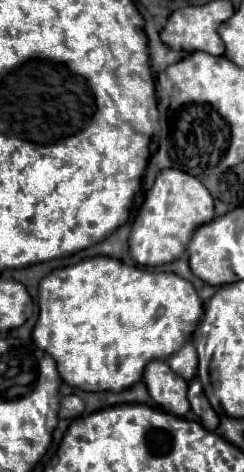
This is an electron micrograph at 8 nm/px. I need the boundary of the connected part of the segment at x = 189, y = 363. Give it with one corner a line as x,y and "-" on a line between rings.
191,341
187,345
183,345
183,349
179,349
179,353
173,353
167,359
167,365
171,365
171,369
175,373
179,373
185,381
191,381
197,375
197,351
195,351
195,345

